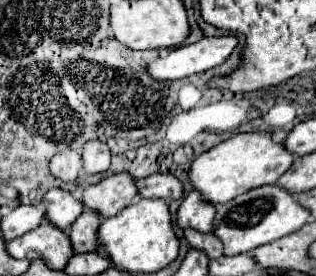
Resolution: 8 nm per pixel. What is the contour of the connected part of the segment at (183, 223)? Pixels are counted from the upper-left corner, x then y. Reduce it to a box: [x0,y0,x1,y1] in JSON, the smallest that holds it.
[177,191,215,233]

